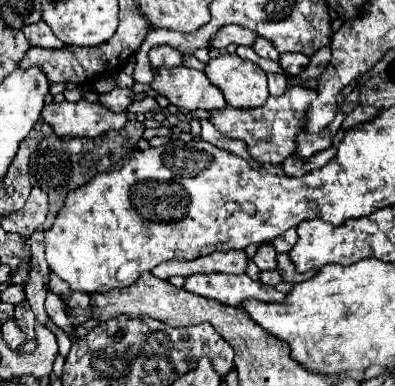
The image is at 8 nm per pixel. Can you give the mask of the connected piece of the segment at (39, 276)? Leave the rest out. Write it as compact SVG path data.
M34 232L30 236L32 240L32 270L30 270L30 280L26 284L26 300L30 304L30 308L36 314L36 320L46 322L46 310L44 310L44 300L48 294L48 276L50 276L50 268L44 260L44 234L42 232Z

